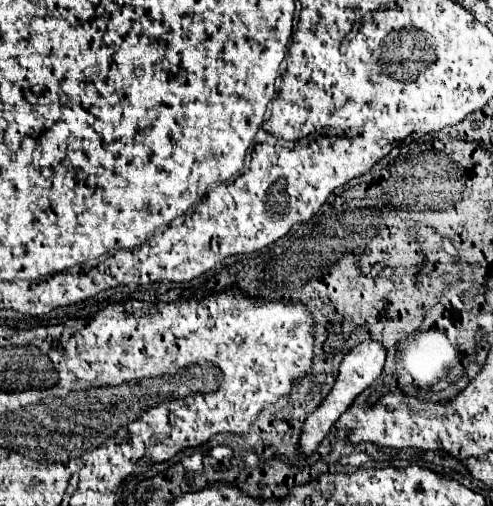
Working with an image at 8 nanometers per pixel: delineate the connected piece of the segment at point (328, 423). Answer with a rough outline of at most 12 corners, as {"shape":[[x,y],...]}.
{"shape":[[386,350],[348,352],[324,402],[308,416],[300,446],[312,454],[352,400],[380,374]]}

